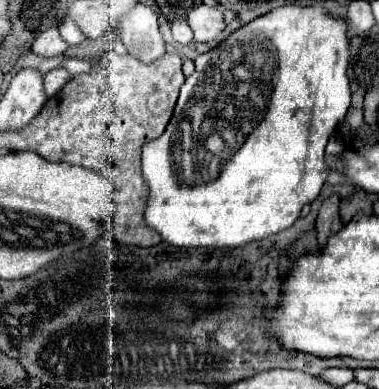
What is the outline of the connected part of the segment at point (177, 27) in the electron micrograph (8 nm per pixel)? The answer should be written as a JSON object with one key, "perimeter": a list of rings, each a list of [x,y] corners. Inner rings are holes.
{"perimeter":[[[173,21],[171,23],[171,33],[173,33],[173,39],[181,45],[187,45],[187,43],[193,41],[193,33],[191,33],[191,29],[185,21]]]}

